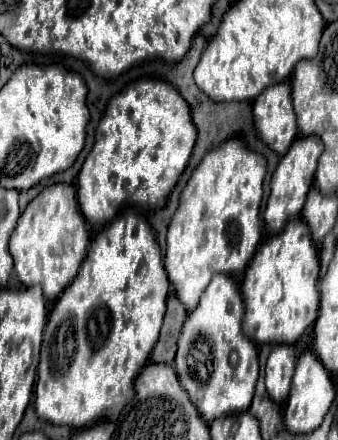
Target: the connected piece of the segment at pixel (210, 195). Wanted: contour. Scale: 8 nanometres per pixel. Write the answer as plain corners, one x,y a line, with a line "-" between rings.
230,139
218,149
208,151
194,169
180,195
178,211
170,221
164,259
168,279
186,311
198,305
202,291
216,273
244,273
262,237
260,205
264,175
266,159
238,139

